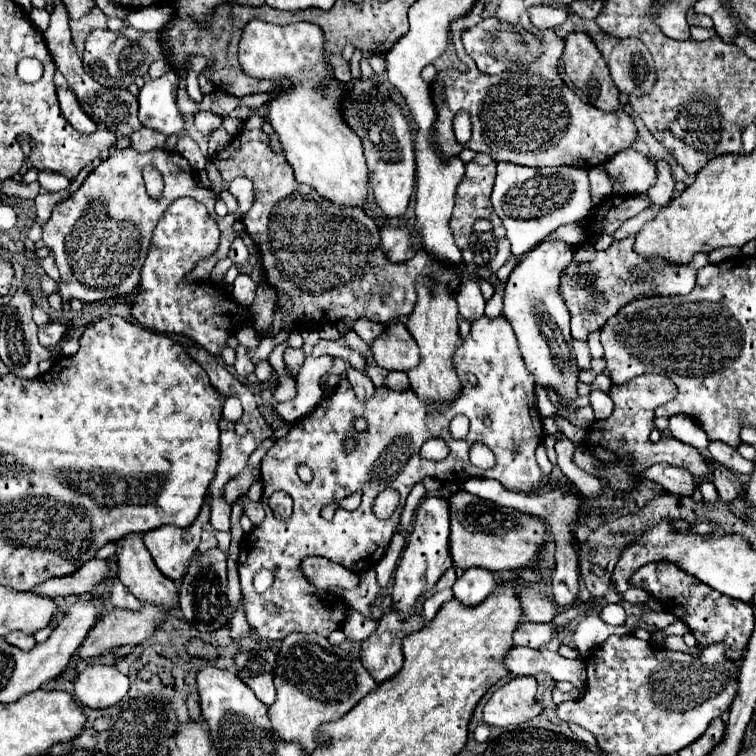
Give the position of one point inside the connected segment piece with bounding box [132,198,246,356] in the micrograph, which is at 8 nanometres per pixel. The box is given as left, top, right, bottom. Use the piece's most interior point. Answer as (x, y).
(167, 302)

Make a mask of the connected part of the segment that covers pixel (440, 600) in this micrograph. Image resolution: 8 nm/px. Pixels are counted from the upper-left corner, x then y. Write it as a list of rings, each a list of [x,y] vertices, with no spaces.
[[[442,590],[442,592],[436,592],[432,598],[428,598],[428,600],[424,602],[424,616],[426,616],[426,620],[432,620],[432,618],[436,616],[436,612],[440,610],[440,606],[442,606],[444,602],[452,600],[452,598],[454,598],[452,590]]]

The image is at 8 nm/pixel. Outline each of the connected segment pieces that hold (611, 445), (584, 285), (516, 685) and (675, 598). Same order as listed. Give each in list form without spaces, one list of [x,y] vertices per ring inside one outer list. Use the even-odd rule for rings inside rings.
[[[642,374],[622,386],[612,386],[610,398],[614,400],[614,412],[606,420],[598,420],[588,430],[588,442],[586,448],[590,448],[604,464],[602,478],[610,484],[612,490],[630,490],[636,476],[642,472],[642,468],[648,468],[658,462],[668,462],[670,466],[686,468],[694,476],[706,476],[708,464],[700,456],[700,452],[688,444],[684,444],[674,437],[662,436],[660,442],[650,442],[649,434],[655,427],[654,410],[660,404],[670,402],[676,396],[676,386],[668,376],[660,374]]]
[[[636,236],[616,240],[616,242],[612,242],[612,246],[608,250],[598,250],[594,254],[592,262],[584,262],[584,264],[576,262],[576,266],[574,266],[576,270],[568,268],[562,274],[560,292],[562,292],[562,298],[564,298],[564,302],[570,310],[570,316],[572,316],[572,336],[574,336],[574,340],[586,340],[590,332],[600,330],[610,316],[614,316],[620,308],[624,308],[626,304],[630,304],[636,298],[692,292],[694,282],[696,282],[696,272],[702,266],[708,264],[706,256],[702,252],[698,252],[698,256],[690,264],[678,264],[678,268],[674,268],[674,274],[656,274],[654,278],[648,278],[642,284],[638,284],[628,274],[630,266],[644,262],[634,252],[634,238]]]
[[[512,678],[486,702],[482,712],[484,722],[488,726],[512,726],[532,720],[540,714],[540,706],[536,706],[536,690],[536,678]]]
[[[672,562],[646,564],[634,572],[630,582],[634,586],[644,588],[650,596],[654,596],[656,600],[662,602],[664,610],[672,612],[684,624],[688,624],[688,628],[692,630],[692,634],[696,636],[700,646],[706,646],[712,642],[724,642],[728,658],[732,658],[732,660],[742,658],[742,652],[744,652],[744,648],[752,636],[752,628],[754,628],[754,612],[752,612],[750,604],[724,596],[718,590],[712,590],[710,586],[706,586],[698,578],[686,574]]]

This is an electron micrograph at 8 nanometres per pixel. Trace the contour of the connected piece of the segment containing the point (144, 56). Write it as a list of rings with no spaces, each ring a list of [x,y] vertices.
[[[126,26],[120,32],[92,30],[86,38],[82,62],[84,70],[104,88],[128,88],[136,78],[146,76],[150,64],[158,58],[162,58],[160,32],[138,32]]]

